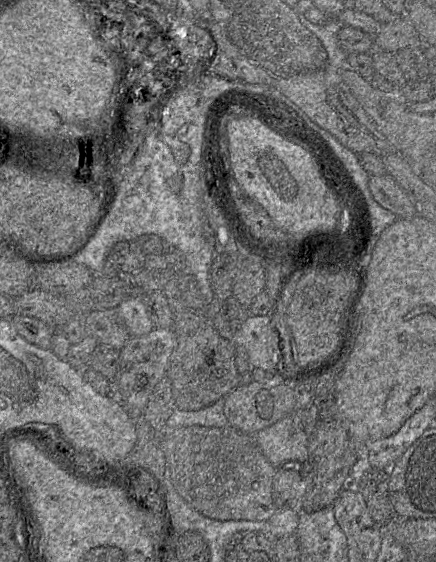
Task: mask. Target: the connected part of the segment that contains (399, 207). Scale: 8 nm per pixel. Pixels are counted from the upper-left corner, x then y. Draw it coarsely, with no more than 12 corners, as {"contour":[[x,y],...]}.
{"contour":[[389,174],[370,176],[378,204],[398,218],[417,215],[410,197]]}

